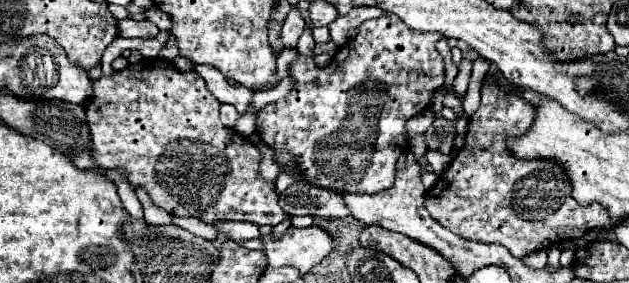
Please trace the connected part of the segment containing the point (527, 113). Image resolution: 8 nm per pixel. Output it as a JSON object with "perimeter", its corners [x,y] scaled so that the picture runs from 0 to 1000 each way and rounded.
{"perimeter":[[[777,219],[777,254],[774,254],[774,261],[777,261],[777,276],[787,276],[790,290],[768,297],[768,311],[765,311],[765,375],[762,375],[762,389],[746,417],[746,445],[742,445],[742,466],[739,473],[739,523],[727,537],[727,551],[720,558],[720,572],[714,580],[714,594],[711,594],[703,622],[695,629],[692,657],[676,686],[676,735],[682,742],[682,756],[685,756],[698,792],[704,792],[707,806],[714,806],[720,827],[730,827],[733,841],[746,841],[746,848],[752,848],[752,855],[797,862],[797,869],[803,869],[803,876],[806,876],[819,912],[825,912],[825,919],[828,919],[831,905],[844,898],[844,890],[854,890],[854,883],[873,883],[873,876],[882,876],[882,869],[892,862],[892,855],[914,848],[914,841],[927,841],[936,813],[946,813],[946,806],[968,806],[968,799],[975,799],[968,749],[965,749],[955,721],[936,721],[933,735],[917,721],[917,707],[908,693],[908,643],[905,643],[905,622],[898,615],[898,594],[895,594],[892,580],[886,580],[886,572],[879,580],[879,572],[870,565],[870,558],[860,558],[860,565],[828,565],[828,558],[816,551],[812,530],[806,530],[806,495],[809,495],[809,488],[819,488],[819,481],[828,488],[828,481],[838,473],[841,452],[847,445],[847,424],[851,424],[851,375],[831,360],[831,346],[819,325],[822,311],[819,311],[816,297],[803,290],[803,276],[800,276],[797,254],[790,247],[787,219]]]}

